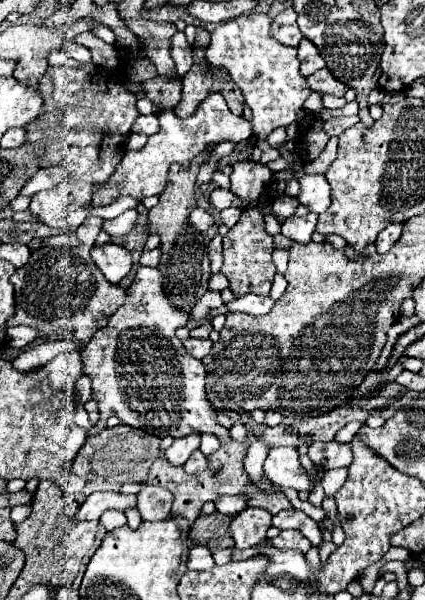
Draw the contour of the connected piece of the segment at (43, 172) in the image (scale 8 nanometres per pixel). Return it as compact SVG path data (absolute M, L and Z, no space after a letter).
M63 166L41 168L27 180L27 184L23 184L23 188L19 190L19 196L33 196L41 190L49 190L55 184L63 182L63 178L67 178L67 168L63 168Z

